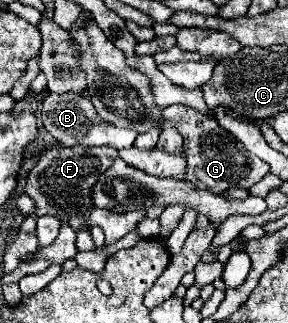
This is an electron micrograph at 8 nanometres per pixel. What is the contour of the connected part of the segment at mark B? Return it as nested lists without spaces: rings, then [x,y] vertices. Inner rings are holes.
[[[67,92],[67,94],[47,94],[41,104],[41,120],[45,130],[63,146],[113,146],[113,148],[129,148],[133,146],[135,138],[139,136],[137,130],[121,128],[105,122],[91,100],[81,98],[79,94]]]

